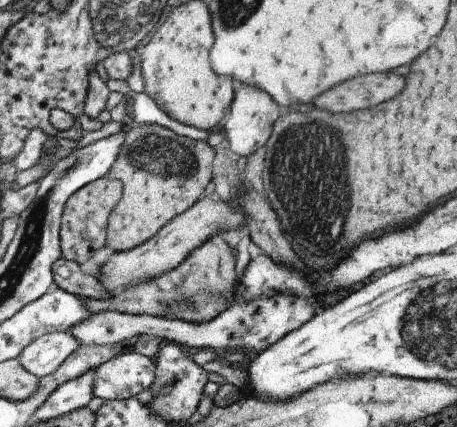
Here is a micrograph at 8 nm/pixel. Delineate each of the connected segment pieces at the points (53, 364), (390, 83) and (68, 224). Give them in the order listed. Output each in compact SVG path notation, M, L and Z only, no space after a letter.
M67 332L46 333L30 341L17 359L28 372L41 378L54 372L79 346Z
M384 72L384 74L366 74L364 78L352 78L352 82L342 82L340 86L334 86L330 92L320 94L320 98L314 98L313 102L322 110L334 112L354 112L362 108L370 108L384 100L390 100L392 96L400 94L404 88L404 78L398 74Z
M100 177L79 188L64 205L59 230L61 256L85 267L92 263L92 257L100 248L106 246L109 216L123 193L120 179Z

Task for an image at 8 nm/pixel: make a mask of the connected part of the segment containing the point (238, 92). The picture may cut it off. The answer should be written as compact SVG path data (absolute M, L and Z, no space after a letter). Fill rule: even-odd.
M238 84L234 88L230 119L224 128L225 144L228 151L236 158L250 156L261 149L269 141L276 120L282 113L282 108L264 89L256 85Z

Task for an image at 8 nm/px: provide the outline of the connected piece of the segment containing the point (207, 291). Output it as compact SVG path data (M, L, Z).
M216 231L212 237L204 241L202 246L195 248L180 266L174 270L138 285L130 285L115 292L111 299L91 299L80 297L85 306L92 313L102 311L114 311L129 315L150 315L153 317L166 317L168 319L184 319L191 323L203 323L218 316L222 311L230 308L233 304L233 286L236 284L236 250L222 238L222 231Z

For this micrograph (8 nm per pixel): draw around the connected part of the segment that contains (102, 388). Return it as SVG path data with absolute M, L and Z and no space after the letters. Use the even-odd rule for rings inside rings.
M136 351L113 356L96 369L94 396L102 400L127 399L152 386L155 381L154 358L146 358Z

